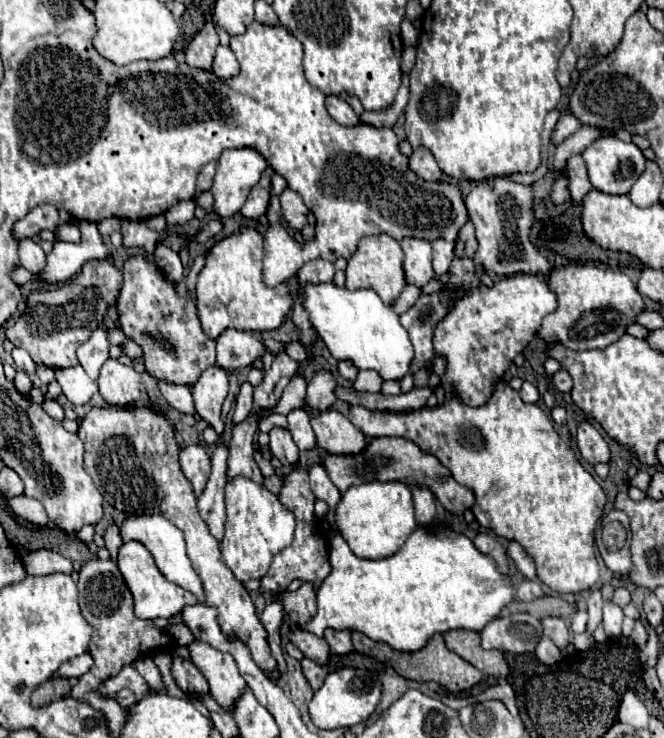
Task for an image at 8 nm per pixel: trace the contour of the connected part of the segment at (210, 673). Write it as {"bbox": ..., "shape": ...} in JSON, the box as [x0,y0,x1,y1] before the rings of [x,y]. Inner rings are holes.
{"bbox":[188,639,246,709],"shape":[[[198,639],[188,645],[188,649],[192,663],[208,679],[210,695],[216,699],[216,703],[224,709],[232,707],[236,703],[236,697],[240,697],[240,693],[246,689],[246,681],[240,677],[234,657]]]}

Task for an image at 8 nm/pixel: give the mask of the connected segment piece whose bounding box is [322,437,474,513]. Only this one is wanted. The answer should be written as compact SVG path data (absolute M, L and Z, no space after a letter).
M374 437L370 439L362 453L328 455L322 461L322 467L326 469L328 477L342 495L352 485L362 485L370 481L402 481L412 487L428 487L436 495L436 499L444 505L444 509L450 513L462 513L474 505L474 493L468 487L454 481L452 473L444 465L440 465L436 457L424 453L416 443L402 437Z

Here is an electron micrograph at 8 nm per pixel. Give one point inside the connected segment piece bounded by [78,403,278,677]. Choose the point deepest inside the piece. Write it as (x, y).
(131, 452)

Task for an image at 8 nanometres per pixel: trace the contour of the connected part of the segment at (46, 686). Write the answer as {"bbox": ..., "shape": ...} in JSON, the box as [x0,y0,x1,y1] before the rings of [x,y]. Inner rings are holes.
{"bbox":[32,677,72,707],"shape":[[[52,677],[32,693],[32,707],[44,707],[58,699],[64,699],[64,697],[68,697],[70,689],[72,689],[72,683],[68,679]]]}

